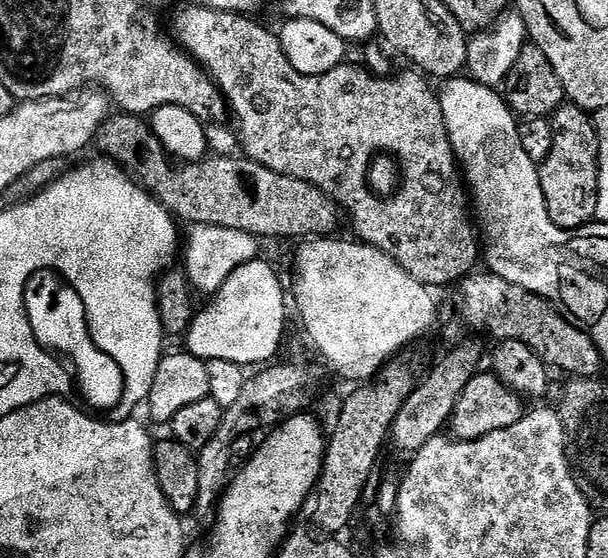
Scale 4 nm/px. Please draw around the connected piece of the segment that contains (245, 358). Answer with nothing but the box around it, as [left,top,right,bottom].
[185,258,287,369]

